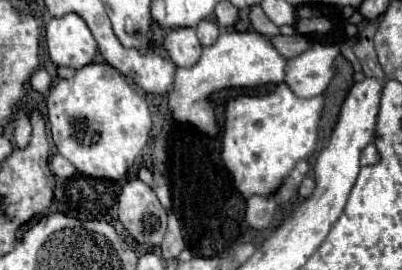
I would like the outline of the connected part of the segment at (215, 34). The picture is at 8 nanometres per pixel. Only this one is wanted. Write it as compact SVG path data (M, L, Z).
M204 19L204 21L198 23L196 33L198 33L198 39L200 39L202 47L210 47L210 45L214 45L216 39L220 37L220 29L218 29L218 25L216 25L214 21L208 21L208 19Z

